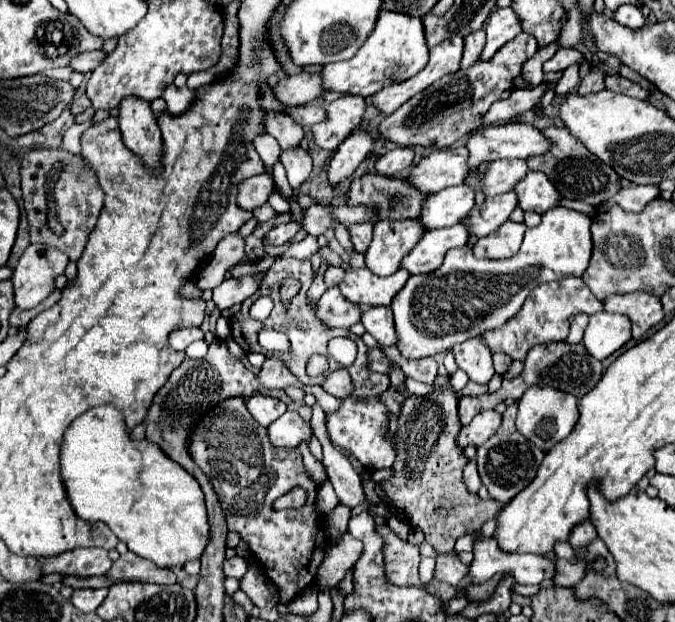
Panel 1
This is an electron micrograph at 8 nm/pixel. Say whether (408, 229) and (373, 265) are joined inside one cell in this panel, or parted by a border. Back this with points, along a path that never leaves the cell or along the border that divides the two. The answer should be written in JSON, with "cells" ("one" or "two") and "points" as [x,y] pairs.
{"cells":"one","points":[[401,251]]}

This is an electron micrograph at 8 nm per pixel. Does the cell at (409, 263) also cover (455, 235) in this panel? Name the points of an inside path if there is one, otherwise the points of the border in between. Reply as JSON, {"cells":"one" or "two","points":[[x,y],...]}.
{"cells":"one","points":[[421,258]]}

